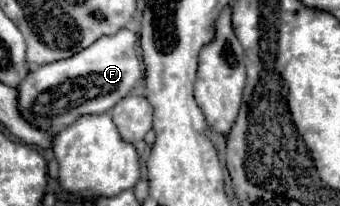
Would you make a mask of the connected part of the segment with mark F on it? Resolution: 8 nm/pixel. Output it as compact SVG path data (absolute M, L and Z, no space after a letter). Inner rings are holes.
M129 29L101 37L73 57L41 65L29 71L17 87L17 107L29 125L41 131L61 131L77 117L107 113L119 103L143 75L143 63L137 55L139 39Z

